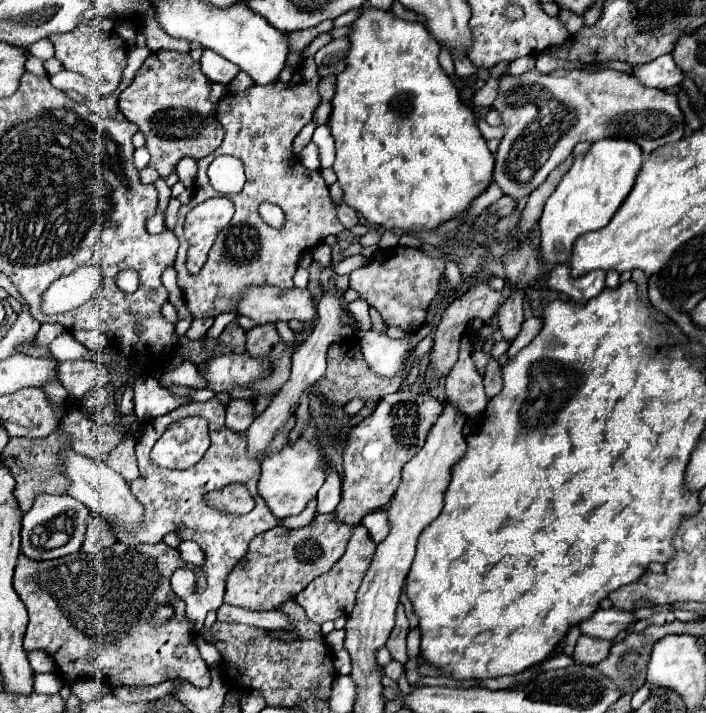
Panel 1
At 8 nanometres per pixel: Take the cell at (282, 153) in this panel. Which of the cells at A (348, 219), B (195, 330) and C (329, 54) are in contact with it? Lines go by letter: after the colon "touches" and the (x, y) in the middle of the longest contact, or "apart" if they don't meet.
A: touches (337, 217)
B: touches (204, 317)
C: touches (316, 67)

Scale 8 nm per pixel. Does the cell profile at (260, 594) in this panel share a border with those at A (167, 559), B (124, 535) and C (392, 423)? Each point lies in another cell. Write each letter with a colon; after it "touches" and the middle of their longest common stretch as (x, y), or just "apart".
A: apart
B: touches (242, 558)
C: touches (340, 522)

